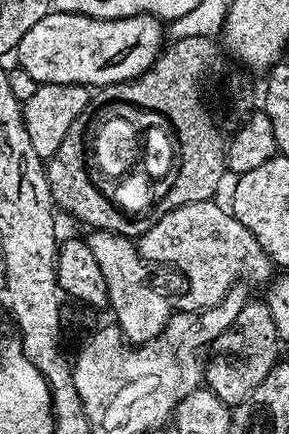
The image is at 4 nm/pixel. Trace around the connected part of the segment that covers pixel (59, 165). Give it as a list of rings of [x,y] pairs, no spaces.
[[[73,131],[69,133],[66,139],[62,139],[62,147],[58,147],[58,151],[47,162],[46,172],[53,202],[61,210],[64,208],[70,216],[77,217],[82,224],[92,225],[88,227],[91,227],[93,230],[107,231],[121,237],[139,238],[140,234],[144,233],[144,221],[123,220],[117,202],[111,199],[88,201],[88,189],[90,190],[88,170],[79,168],[82,163],[81,154],[85,146],[85,134],[80,131]]]

